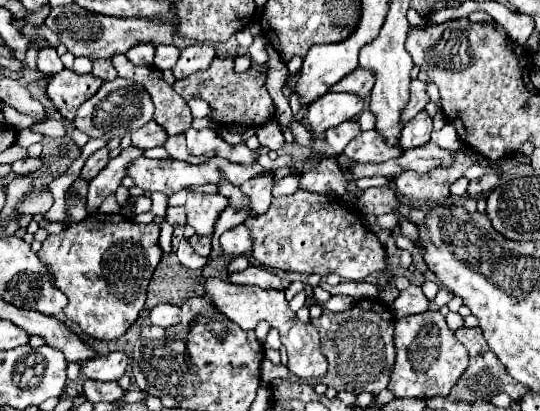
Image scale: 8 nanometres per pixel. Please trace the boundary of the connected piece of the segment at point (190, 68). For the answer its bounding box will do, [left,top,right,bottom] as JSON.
[172,45,216,79]

